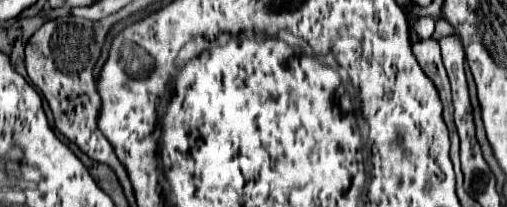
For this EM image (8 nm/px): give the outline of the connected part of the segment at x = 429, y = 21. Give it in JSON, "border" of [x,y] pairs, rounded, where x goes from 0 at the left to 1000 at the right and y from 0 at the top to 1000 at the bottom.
{"border":[[[836,77],[817,106],[817,145],[828,164],[828,193],[852,179],[852,135],[856,126],[856,87],[850,77]]]}

